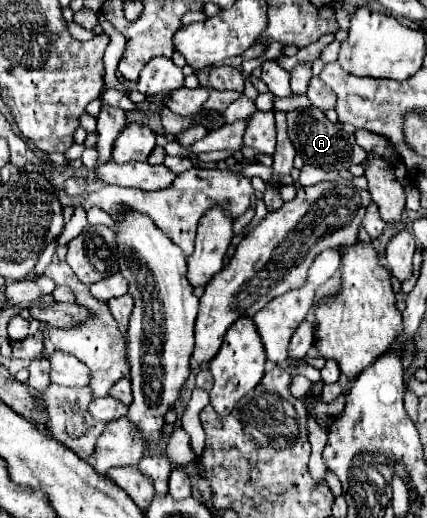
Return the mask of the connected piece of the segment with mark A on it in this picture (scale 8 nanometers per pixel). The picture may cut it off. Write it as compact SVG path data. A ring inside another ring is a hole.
M315 106L295 108L295 110L287 112L287 124L289 124L289 138L293 140L293 146L297 148L297 154L307 164L321 166L323 170L347 170L349 166L361 164L367 158L367 152L355 142L355 136L339 130Z

